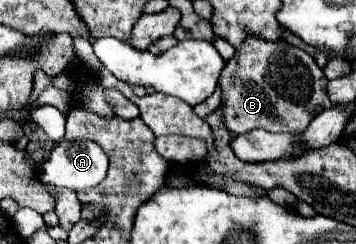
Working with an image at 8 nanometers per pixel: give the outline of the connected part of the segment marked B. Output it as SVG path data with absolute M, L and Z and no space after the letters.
M248 35L234 57L220 73L222 121L232 133L266 129L270 133L302 133L316 117L316 111L330 109L334 103L326 93L328 79L314 57L288 41L266 41Z

